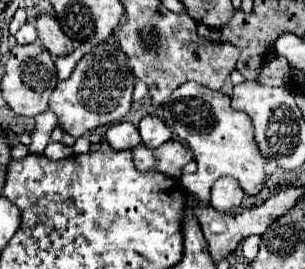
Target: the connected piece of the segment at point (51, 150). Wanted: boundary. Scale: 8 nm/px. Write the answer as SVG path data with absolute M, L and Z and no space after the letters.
M51 141L47 147L45 147L45 153L43 153L45 157L49 157L49 159L65 159L65 157L71 157L73 155L73 149L71 147L67 147L67 145L63 145L63 143L55 143L55 141Z

